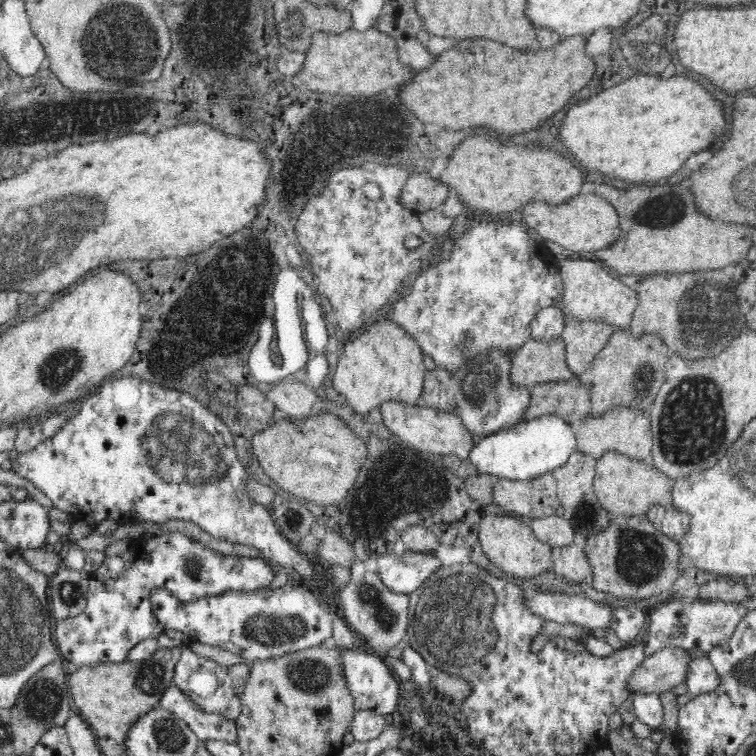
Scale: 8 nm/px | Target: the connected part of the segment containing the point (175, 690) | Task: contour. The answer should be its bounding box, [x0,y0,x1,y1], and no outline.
[161,682,238,742]

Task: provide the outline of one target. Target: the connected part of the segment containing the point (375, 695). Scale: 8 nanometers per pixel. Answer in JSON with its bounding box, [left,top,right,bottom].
[345,649,398,716]

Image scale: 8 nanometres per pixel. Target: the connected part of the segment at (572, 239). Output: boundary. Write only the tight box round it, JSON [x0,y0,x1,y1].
[520,194,621,255]

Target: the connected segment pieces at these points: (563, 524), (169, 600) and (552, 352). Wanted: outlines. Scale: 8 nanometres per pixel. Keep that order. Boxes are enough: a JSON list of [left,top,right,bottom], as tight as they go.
[[529,515,577,547],[152,579,334,665],[512,334,575,387]]

